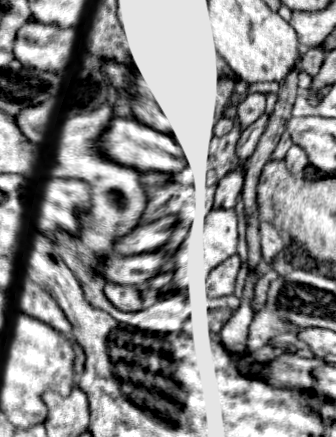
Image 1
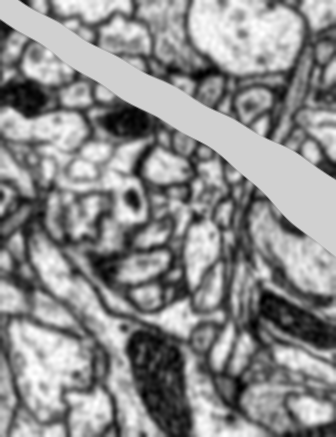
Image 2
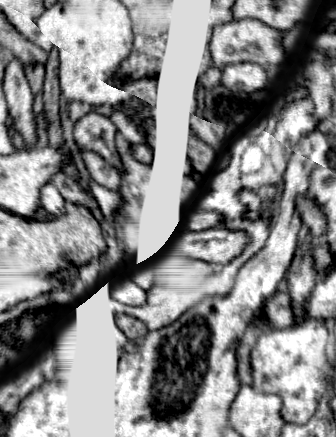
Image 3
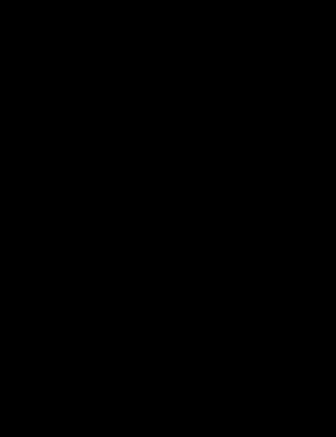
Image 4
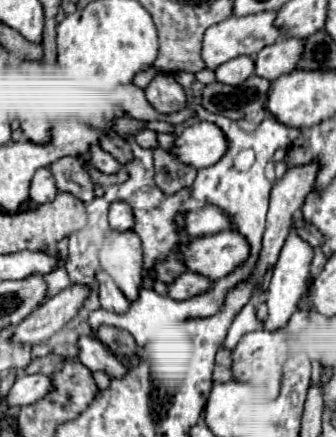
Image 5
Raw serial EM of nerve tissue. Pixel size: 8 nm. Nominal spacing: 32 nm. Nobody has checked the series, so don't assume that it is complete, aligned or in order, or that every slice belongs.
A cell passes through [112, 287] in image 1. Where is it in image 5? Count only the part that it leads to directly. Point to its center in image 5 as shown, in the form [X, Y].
[192, 284]

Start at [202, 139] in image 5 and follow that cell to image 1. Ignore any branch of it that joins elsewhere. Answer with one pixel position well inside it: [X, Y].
[135, 146]

